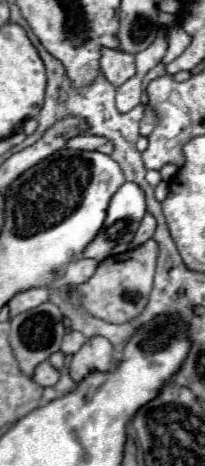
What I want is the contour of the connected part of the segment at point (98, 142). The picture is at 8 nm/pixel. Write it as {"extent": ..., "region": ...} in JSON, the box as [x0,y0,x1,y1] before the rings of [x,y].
{"extent":[68,135,114,153],"region":[[[78,135],[68,141],[68,149],[82,149],[82,151],[100,151],[100,153],[110,153],[114,149],[112,141],[100,135]]]}

